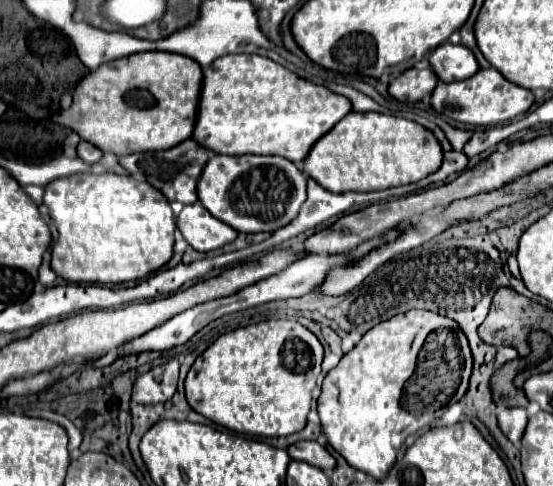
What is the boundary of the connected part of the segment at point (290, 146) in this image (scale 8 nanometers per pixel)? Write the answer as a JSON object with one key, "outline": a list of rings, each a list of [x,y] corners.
{"outline":[[[235,54],[217,58],[203,70],[199,114],[191,138],[215,154],[271,154],[301,164],[311,146],[349,112],[351,102],[325,86],[315,86],[269,58]]]}

